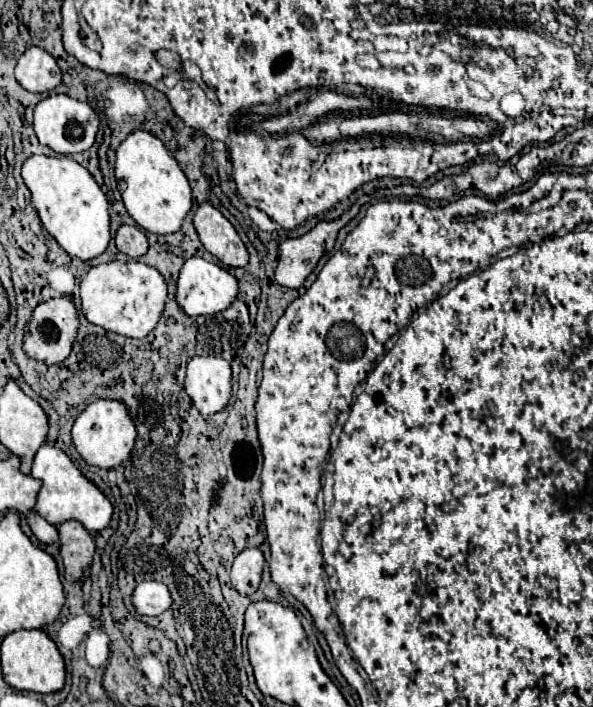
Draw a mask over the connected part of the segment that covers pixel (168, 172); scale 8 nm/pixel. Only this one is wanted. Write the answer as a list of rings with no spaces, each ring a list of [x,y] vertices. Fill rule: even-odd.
[[[136,131],[116,149],[116,179],[128,215],[146,231],[156,235],[176,233],[192,207],[192,195],[186,175],[176,159],[164,149],[164,143],[152,133]]]

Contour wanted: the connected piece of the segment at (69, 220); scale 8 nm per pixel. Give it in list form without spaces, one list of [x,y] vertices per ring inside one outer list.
[[[30,155],[22,165],[22,179],[30,189],[30,201],[44,229],[70,257],[90,261],[106,251],[110,243],[108,201],[86,167],[70,157]]]

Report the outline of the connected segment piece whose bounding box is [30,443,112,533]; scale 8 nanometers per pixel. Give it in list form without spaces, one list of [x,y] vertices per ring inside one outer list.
[[[44,443],[36,457],[34,457],[34,465],[32,465],[32,473],[30,473],[34,479],[40,479],[42,481],[42,489],[38,493],[38,501],[34,505],[36,513],[40,513],[50,525],[60,525],[68,519],[76,519],[80,521],[90,533],[96,533],[96,531],[102,531],[104,527],[108,527],[110,523],[110,517],[112,517],[112,503],[100,493],[100,489],[96,485],[92,485],[76,467],[74,463],[70,461],[70,457],[50,445],[50,443]]]

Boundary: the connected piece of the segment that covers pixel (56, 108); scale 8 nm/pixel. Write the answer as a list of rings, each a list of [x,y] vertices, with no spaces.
[[[52,93],[44,101],[40,101],[40,105],[36,105],[36,111],[34,111],[34,131],[38,135],[38,141],[62,155],[90,149],[98,133],[98,125],[100,125],[100,119],[92,111],[92,107],[68,95]]]

